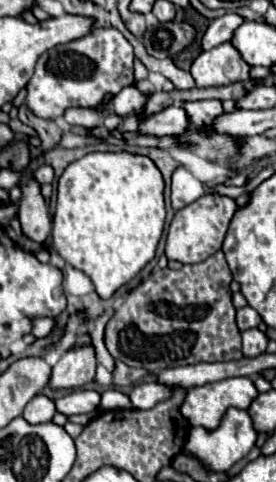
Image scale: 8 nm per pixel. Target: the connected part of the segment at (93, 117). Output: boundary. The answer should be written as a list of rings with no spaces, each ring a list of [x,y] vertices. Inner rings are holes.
[[[66,109],[62,115],[70,125],[84,125],[84,127],[96,127],[100,123],[100,115],[92,109]]]

